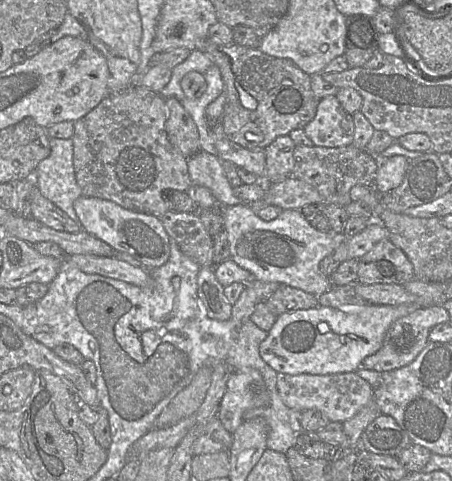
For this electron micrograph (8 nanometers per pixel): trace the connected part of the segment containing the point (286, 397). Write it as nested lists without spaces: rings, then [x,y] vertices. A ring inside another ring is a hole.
[[[356,372],[327,375],[277,374],[278,394],[288,408],[298,412],[316,409],[329,422],[344,423],[352,418],[372,399],[373,389],[374,387],[362,379]]]

